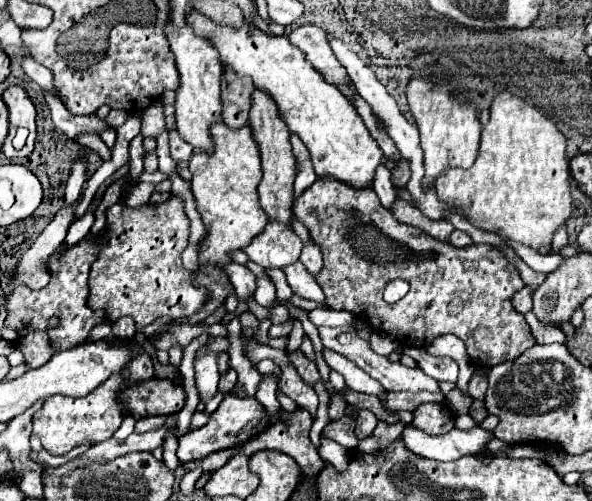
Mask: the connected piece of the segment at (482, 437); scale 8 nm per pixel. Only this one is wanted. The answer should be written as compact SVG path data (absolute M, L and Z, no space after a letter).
M476 424L470 430L452 428L450 432L446 432L442 436L428 436L412 426L406 426L400 436L404 438L406 446L414 454L420 454L420 456L432 458L432 460L450 462L450 460L458 460L466 454L482 454L486 450L488 442L494 438L494 432Z

